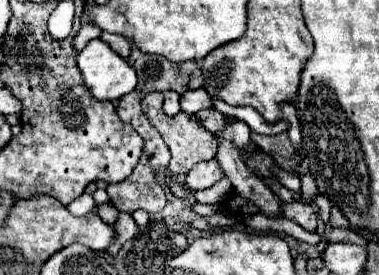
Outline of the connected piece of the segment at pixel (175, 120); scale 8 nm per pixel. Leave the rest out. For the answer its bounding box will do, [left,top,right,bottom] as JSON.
[142,91,218,177]

